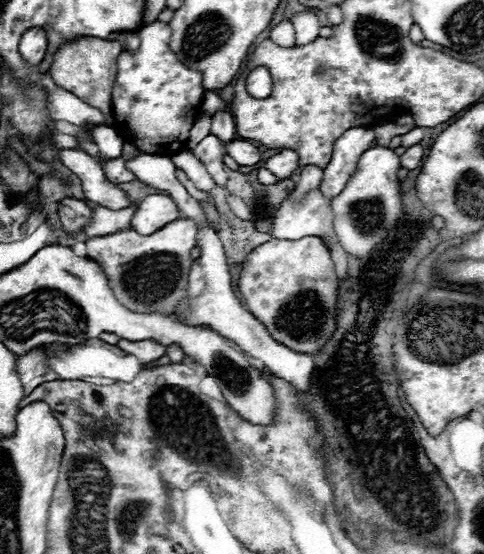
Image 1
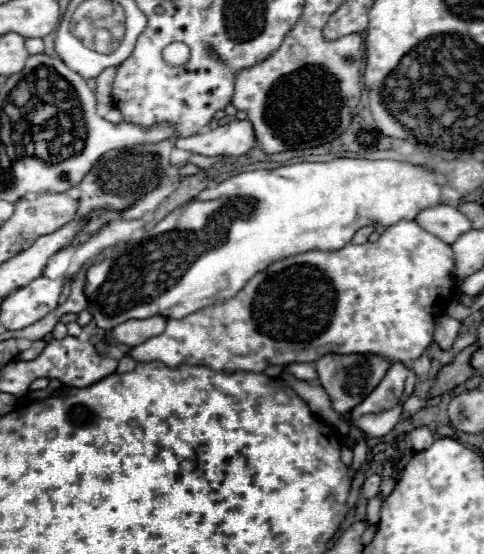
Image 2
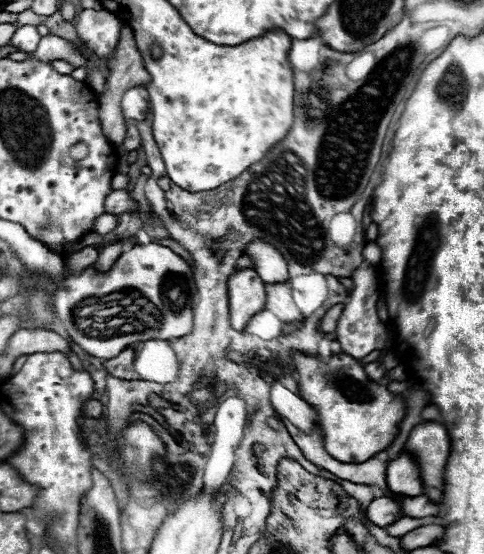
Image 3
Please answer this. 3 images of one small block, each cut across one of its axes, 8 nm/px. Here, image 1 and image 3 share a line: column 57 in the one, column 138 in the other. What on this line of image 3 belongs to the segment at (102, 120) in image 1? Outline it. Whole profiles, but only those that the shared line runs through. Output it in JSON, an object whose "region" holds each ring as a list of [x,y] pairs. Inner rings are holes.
{"region":[[[130,88],[122,94],[122,114],[126,120],[144,120],[148,112],[148,96],[142,88]]]}

